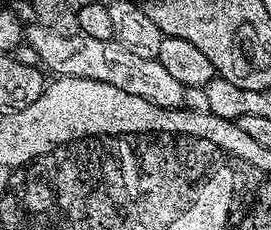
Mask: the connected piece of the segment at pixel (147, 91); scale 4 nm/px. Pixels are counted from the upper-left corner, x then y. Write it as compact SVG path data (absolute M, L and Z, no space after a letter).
M33 24L30 30L28 27L24 31L23 38L27 46L29 42L30 48L37 53L36 61L50 75L99 80L115 88L123 88L123 92L147 99L157 107L165 107L168 110L180 109L185 104L187 88L172 77L157 59L148 60L133 52L127 52L127 48L123 48L115 40L111 42L95 40L95 36L83 33L75 36L59 36L59 32L51 32L51 28L40 24Z

